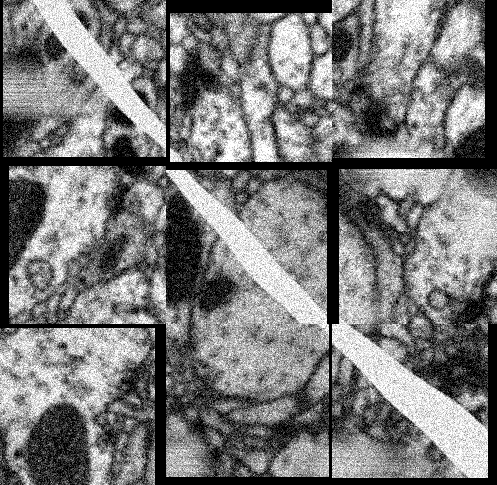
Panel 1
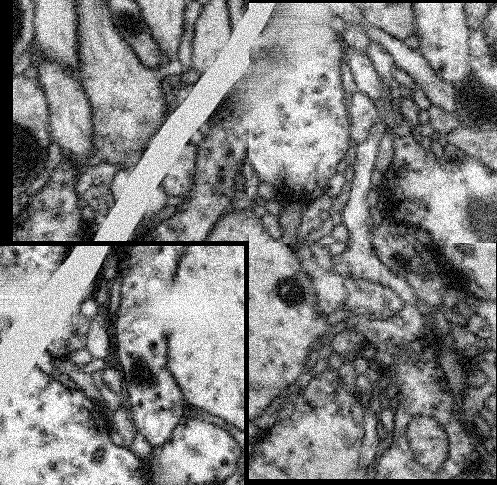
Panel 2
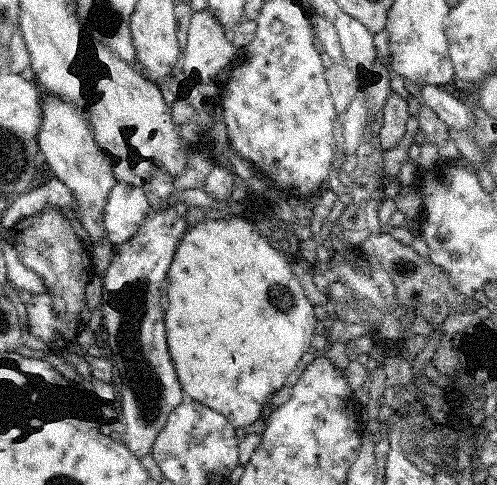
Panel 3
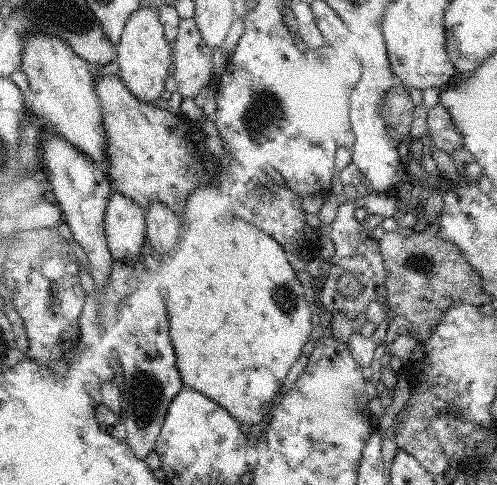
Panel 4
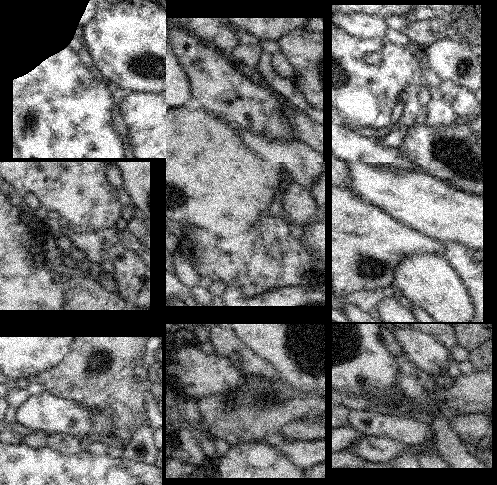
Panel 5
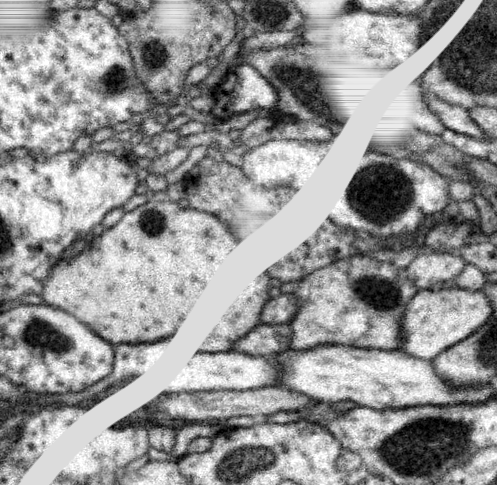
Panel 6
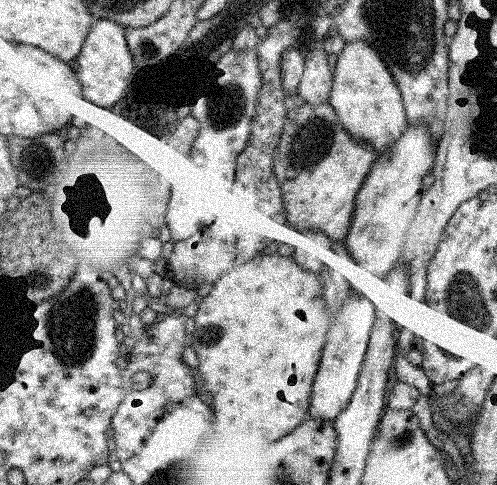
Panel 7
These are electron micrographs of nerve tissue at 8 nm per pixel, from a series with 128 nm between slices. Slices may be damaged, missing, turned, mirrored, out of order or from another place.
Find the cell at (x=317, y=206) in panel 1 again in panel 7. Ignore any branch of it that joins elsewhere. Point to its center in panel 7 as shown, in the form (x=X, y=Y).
(x=257, y=333)

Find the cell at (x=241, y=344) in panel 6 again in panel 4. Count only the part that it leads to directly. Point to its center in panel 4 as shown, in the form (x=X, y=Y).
(x=163, y=225)

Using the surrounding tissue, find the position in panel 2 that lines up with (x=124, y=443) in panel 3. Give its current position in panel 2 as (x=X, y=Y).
(x=130, y=454)

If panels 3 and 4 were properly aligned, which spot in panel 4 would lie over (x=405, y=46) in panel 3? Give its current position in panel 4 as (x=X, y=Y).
(x=410, y=39)

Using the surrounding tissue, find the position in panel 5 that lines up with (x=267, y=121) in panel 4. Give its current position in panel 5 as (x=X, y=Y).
(x=319, y=341)

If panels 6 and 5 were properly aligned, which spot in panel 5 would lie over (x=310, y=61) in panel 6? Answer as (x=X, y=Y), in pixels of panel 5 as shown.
(x=225, y=420)

